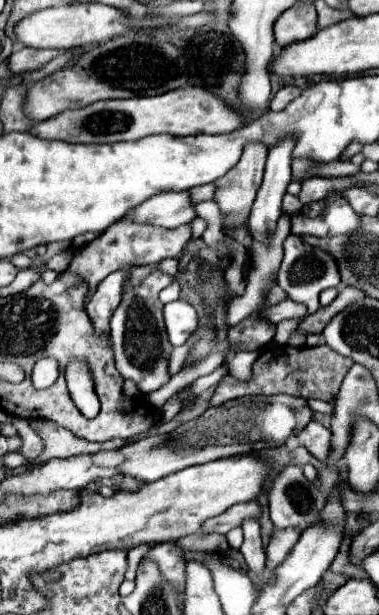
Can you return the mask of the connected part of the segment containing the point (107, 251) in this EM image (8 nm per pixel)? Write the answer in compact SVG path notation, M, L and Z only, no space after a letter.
M122 220L118 224L112 224L94 242L76 250L70 270L78 272L88 282L88 286L90 286L88 300L90 300L98 282L102 282L110 272L114 272L118 268L130 268L134 264L156 264L166 258L176 258L176 256L180 256L180 252L188 240L190 240L190 224L184 224L176 230L166 230L166 228L154 228L150 224L132 224L130 220Z

